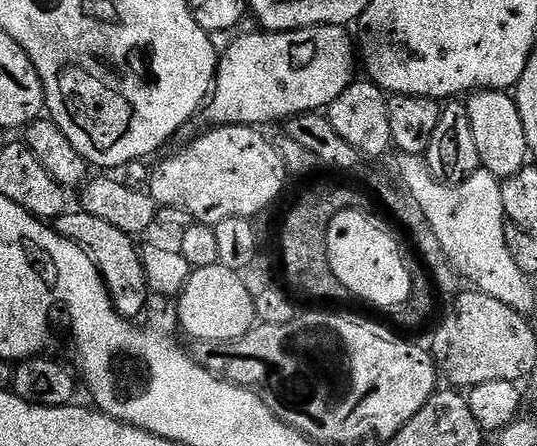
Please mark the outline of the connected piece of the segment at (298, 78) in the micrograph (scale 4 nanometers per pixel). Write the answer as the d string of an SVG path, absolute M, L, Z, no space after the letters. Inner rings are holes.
M307 27L297 31L273 31L271 33L259 33L260 35L244 35L235 38L233 45L226 49L218 59L216 69L216 81L214 90L206 103L206 112L208 111L209 124L212 127L254 127L259 128L260 123L279 123L294 118L296 115L304 115L308 112L323 112L330 104L339 97L343 91L354 82L352 70L358 67L358 55L354 50L354 39L347 35L344 27Z

